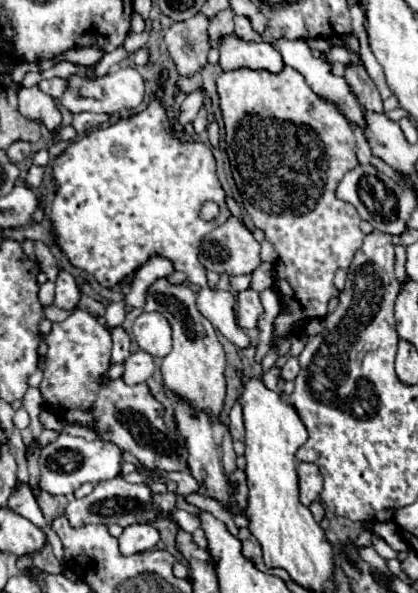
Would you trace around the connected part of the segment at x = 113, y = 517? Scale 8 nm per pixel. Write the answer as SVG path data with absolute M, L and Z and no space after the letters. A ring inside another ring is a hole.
M116 476L112 480L96 484L92 494L70 500L66 506L66 518L70 520L72 528L82 528L86 524L120 524L126 528L130 524L152 522L160 514L170 512L174 506L176 506L176 492L154 496L146 484L130 484L122 476Z

